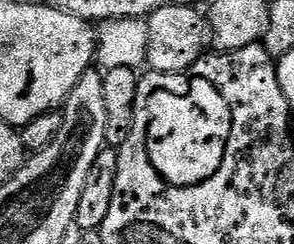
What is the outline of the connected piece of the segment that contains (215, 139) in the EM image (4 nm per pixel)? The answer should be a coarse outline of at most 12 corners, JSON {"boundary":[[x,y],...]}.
{"boundary":[[162,72],[144,154],[160,182],[194,182],[222,154],[232,100],[210,80]]}

